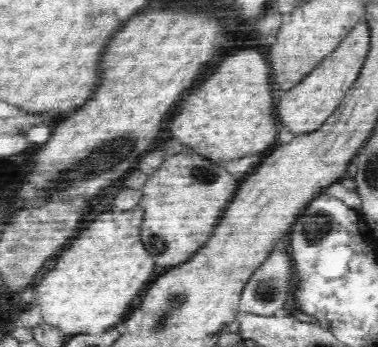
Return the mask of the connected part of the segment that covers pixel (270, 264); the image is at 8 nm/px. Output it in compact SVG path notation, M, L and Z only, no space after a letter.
M276 249L251 276L240 297L239 310L271 316L284 313L292 268L284 249Z

